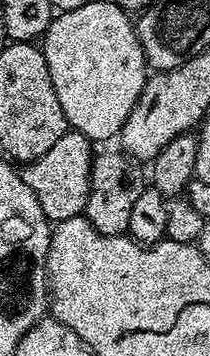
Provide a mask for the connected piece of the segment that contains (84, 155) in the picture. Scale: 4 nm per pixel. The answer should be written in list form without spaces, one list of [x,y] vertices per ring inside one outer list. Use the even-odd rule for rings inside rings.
[[[70,129],[56,141],[52,149],[48,149],[43,156],[27,162],[21,168],[28,189],[36,193],[36,201],[40,201],[40,209],[44,209],[47,219],[57,221],[83,214],[90,188],[90,164],[94,162],[95,157],[95,152],[90,151],[90,147],[91,140]]]

